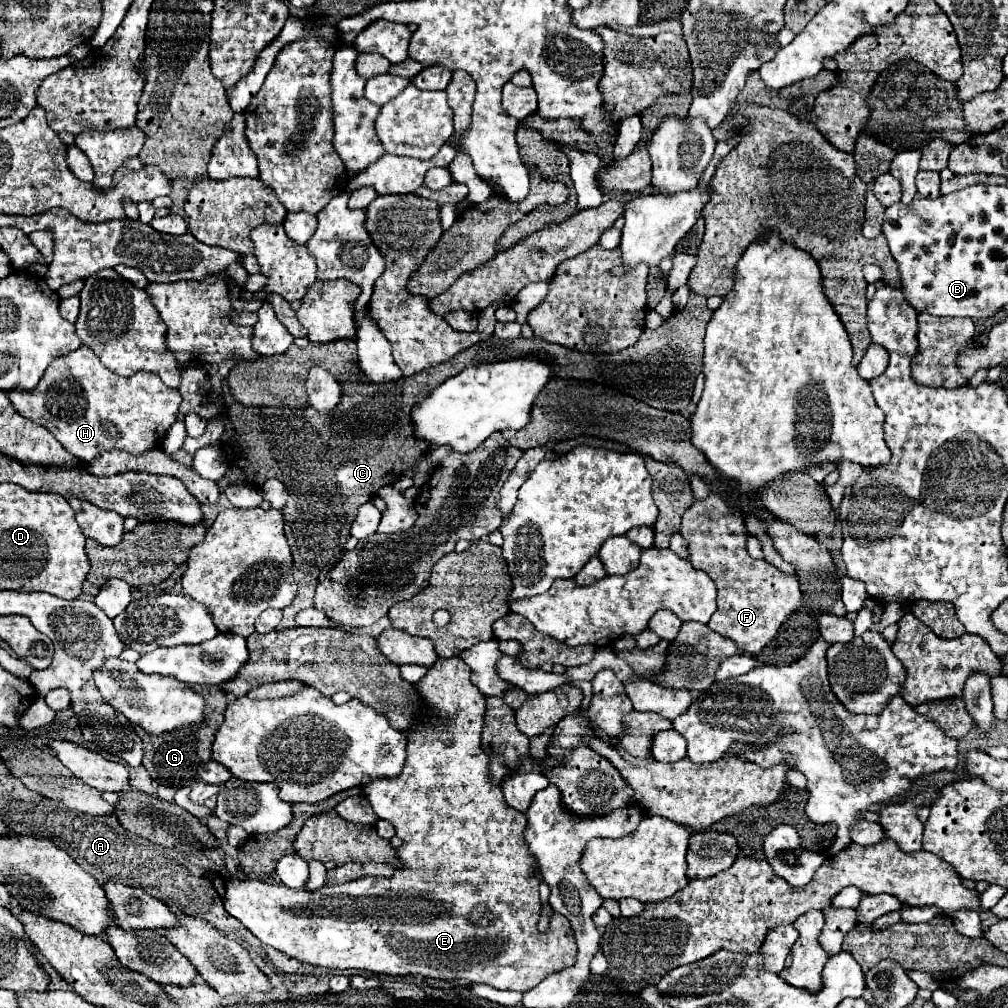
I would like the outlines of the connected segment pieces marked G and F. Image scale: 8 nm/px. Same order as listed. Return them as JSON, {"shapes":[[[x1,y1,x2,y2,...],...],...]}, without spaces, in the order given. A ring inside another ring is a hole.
{"shapes":[[[194,685,194,691,198,691,200,695,204,695,208,707,206,707,206,719,200,725,194,727,184,727,176,733,166,733,166,735,148,735,144,729,134,727,136,733,142,737,144,743,144,761,142,765,146,767,146,771,150,773,150,779,158,785,164,787,186,787,192,785,196,781,196,767,208,759,212,759,212,743,214,743,214,735,220,727,220,723,224,721,224,711,226,711,226,693,220,691,220,687,216,685]],[[710,493,706,499,694,501,692,507,682,515,680,535,688,543,690,563,696,569,706,571,718,587,718,609,712,615,712,619,708,621,708,627,714,629,716,633,732,639,740,651,756,655,776,637,782,623,802,605,802,591,800,591,800,583,798,583,796,575,784,575,784,571,772,567,768,561,752,559,748,555,744,523,740,517,734,517,734,515,736,515,736,511,728,501,724,501,716,493]]]}

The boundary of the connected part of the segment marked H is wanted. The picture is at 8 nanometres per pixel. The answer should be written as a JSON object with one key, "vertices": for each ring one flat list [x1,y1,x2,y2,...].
{"vertices":[[80,345,76,351,54,359,32,393,10,391,8,397,22,417,44,425,62,443,62,447,66,447,68,453,84,463,92,463,100,451,126,451,130,455,142,455,160,447,168,427,176,421,182,401,180,393,172,391,172,387,164,387,158,375,138,371,136,375,122,377,108,371,94,355,94,351,86,345]]}

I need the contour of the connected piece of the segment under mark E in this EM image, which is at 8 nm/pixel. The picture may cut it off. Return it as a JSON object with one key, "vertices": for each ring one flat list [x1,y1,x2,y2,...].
{"vertices":[[448,657,448,659,438,659,432,669,428,669,426,677,416,685,418,691,424,697,424,703,432,707,432,715,438,719,438,725,434,727,420,727,418,731,414,729,408,737,408,749,406,749,406,763,404,769,398,777,394,779,376,779,364,787,364,795,368,797,374,813,380,819,388,819,396,835,402,839,402,847,398,847,398,859,402,867,394,871,390,879,386,877,358,877,354,881,346,881,342,885,324,885,318,891,306,891,306,889,290,889,284,885,268,885,262,881,228,881,226,883,226,897,224,897,224,907,226,911,236,917,244,927,248,927,262,943,298,959,310,965,318,965,324,969,364,969,372,971,378,975,424,975,432,979,448,979,448,981,458,981,462,979,464,983,486,983,494,989,510,989,510,991,530,991,536,987,542,979,548,975,568,969,576,963,576,935,572,935,572,925,564,915,552,911,552,921,546,933,540,933,537,924,539,921,542,903,539,896,538,875,536,875,536,859,528,853,528,847,524,845,524,829,526,829,526,817,524,813,512,809,502,795,502,789,488,779,488,755,482,753,480,749,480,733,482,733,482,723,484,723,484,703,486,697,472,687,470,681,470,671,468,665,460,657]]}

